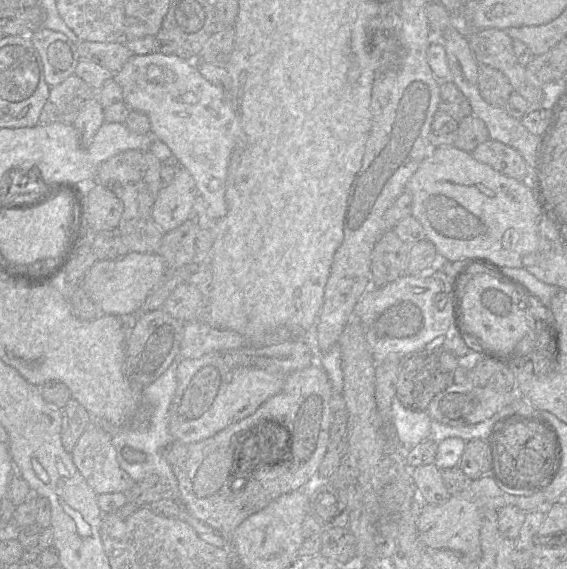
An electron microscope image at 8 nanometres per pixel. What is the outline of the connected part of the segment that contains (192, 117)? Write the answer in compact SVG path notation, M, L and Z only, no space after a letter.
M158 52L132 54L121 70L114 73L113 79L122 88L123 101L130 109L142 111L149 117L154 139L167 144L173 156L191 173L198 194L206 203L208 216L213 220L223 217L227 212L225 191L228 166L234 149L241 143L240 122L230 96L203 77L194 61Z

